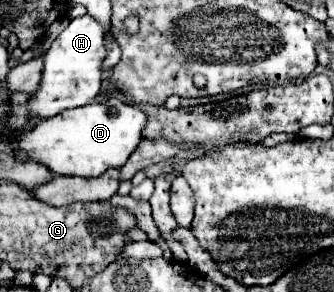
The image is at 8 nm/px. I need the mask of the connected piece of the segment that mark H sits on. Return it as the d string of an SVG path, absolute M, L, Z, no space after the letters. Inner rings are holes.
M79 16L69 22L69 26L53 40L51 48L43 54L43 72L39 88L29 94L27 108L31 116L31 126L37 120L53 118L67 108L77 108L89 104L99 94L101 74L99 66L105 58L105 42L103 42L103 28L89 16Z

